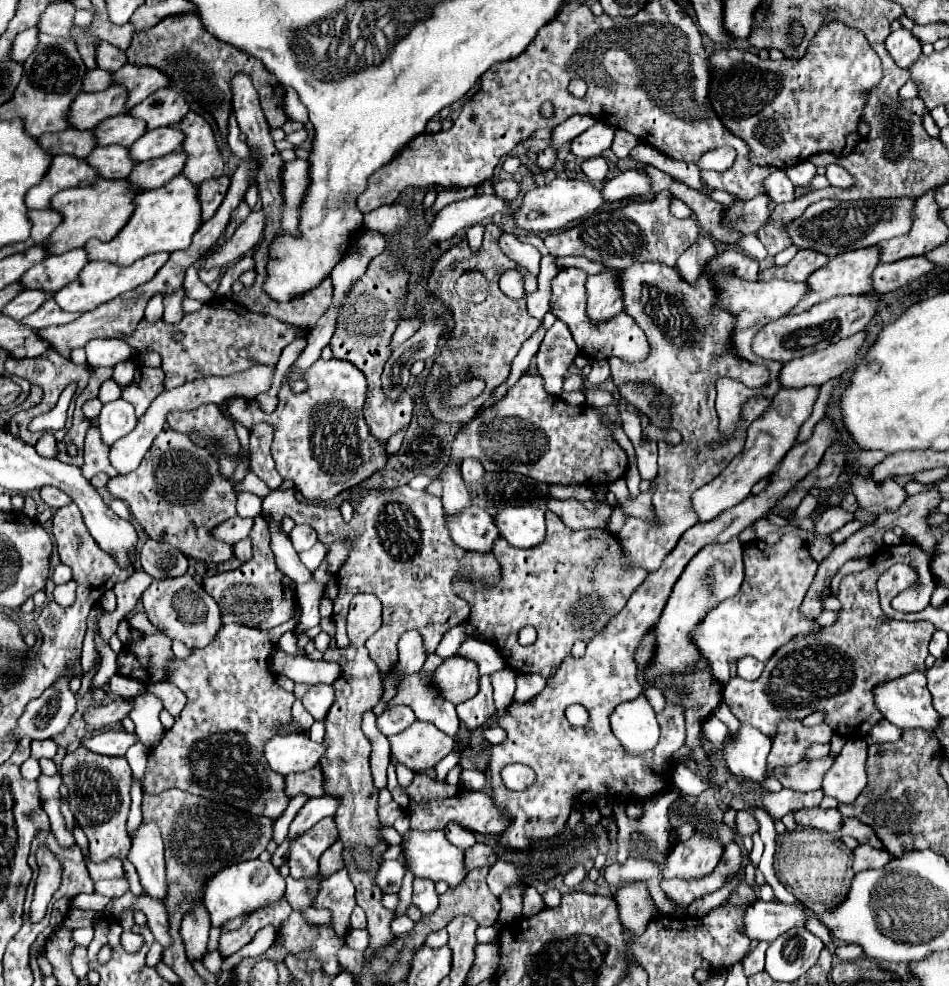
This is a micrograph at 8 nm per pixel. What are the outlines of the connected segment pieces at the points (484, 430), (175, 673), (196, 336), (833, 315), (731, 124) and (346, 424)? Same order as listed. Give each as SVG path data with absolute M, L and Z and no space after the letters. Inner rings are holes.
M523 374L515 386L511 386L505 398L489 408L483 408L479 416L471 422L463 424L453 440L453 458L477 458L485 470L513 470L517 474L529 474L529 478L545 484L595 484L613 482L621 478L627 470L627 456L623 448L611 438L599 420L599 412L607 412L609 418L621 424L617 406L593 408L593 406L557 406L561 398L551 396L543 390L543 382L539 376Z
M289 620L273 630L257 630L239 624L227 624L221 626L215 642L201 650L193 650L193 656L189 656L187 660L173 662L169 670L169 680L181 692L185 692L187 704L173 728L163 734L161 742L155 748L149 750L143 792L159 794L169 788L179 788L215 802L225 802L233 808L247 810L253 816L267 816L273 820L277 820L285 812L289 804L289 796L285 794L285 776L273 774L273 770L269 770L269 764L263 756L263 748L265 742L269 742L269 738L277 736L277 726L293 718L291 704L295 696L293 692L287 692L277 684L275 674L269 670L267 662L277 640L285 632L293 630L293 626L295 620Z
M215 298L203 304L201 310L193 314L185 314L179 324L165 324L159 320L157 324L149 324L141 320L137 330L125 340L135 348L137 354L155 351L163 358L165 388L177 388L189 380L205 378L205 376L229 376L241 374L241 370L249 370L257 362L265 362L267 366L275 366L279 362L281 350L295 340L293 326L269 318L267 314L249 312L245 308L229 310L225 306L237 306L229 298ZM175 334L183 338L177 340Z
M837 296L827 302L821 302L813 306L811 310L805 310L801 314L787 314L781 316L775 322L765 324L759 334L753 340L753 352L767 358L767 360L779 360L779 362L789 362L793 358L801 358L805 354L813 354L817 350L823 350L851 334L861 332L875 316L877 306L879 306L879 296Z
M831 22L827 24L825 28L821 28L815 38L811 40L809 48L807 48L807 54L803 58L783 58L779 62L775 60L759 60L759 56L755 52L745 52L745 50L737 50L737 48L729 48L729 50L719 50L715 52L711 58L713 62L713 82L711 82L711 104L717 112L717 116L721 118L721 122L735 134L739 136L741 140L747 142L747 146L751 148L751 162L753 164L759 164L759 166L777 166L777 168L789 168L789 166L795 166L807 158L811 158L813 154L819 154L819 152L835 152L835 150L841 150L845 146L845 138L851 134L851 132L857 132L857 124L859 124L859 116L861 116L861 106L863 106L863 98L861 98L861 92L863 90L869 90L873 88L879 78L881 78L881 60L879 56L871 50L869 42L863 38L861 32L853 30L853 28L847 28L839 22Z
M319 358L319 360L307 370L305 380L307 380L309 388L307 388L305 392L301 392L301 394L291 392L291 390L285 386L285 380L283 380L283 386L281 386L281 392L279 392L279 406L277 406L277 410L275 410L273 414L265 414L265 412L261 412L255 400L243 400L243 398L233 398L233 400L229 400L229 408L227 408L227 410L229 410L229 414L231 414L241 426L245 426L245 428L253 428L257 422L269 422L269 424L273 424L277 430L275 430L275 442L273 442L271 454L273 454L273 458L275 458L277 472L281 474L281 478L291 480L291 482L295 484L295 490L297 490L305 500L309 500L309 502L331 502L331 500L333 500L335 496L339 496L341 492L353 488L353 486L361 484L363 480L371 478L373 474L385 470L385 466L387 466L387 462L389 462L389 456L387 456L387 450L385 450L387 442L377 442L377 438L373 438L373 434L369 434L369 426L367 426L367 422L365 422L365 418L363 418L363 404L365 404L365 394L367 394L367 382L365 382L365 376L361 374L361 370L357 370L351 362L337 360L337 358L331 358L331 360L325 362L323 358Z

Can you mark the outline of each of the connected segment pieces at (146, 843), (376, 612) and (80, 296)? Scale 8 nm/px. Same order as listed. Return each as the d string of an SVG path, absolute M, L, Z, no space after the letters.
M141 822L131 832L131 850L127 858L137 868L145 894L149 894L151 898L163 898L167 892L167 884L163 840L157 822Z
M357 594L351 600L351 610L347 616L347 636L349 646L347 648L327 648L323 660L337 662L343 668L343 676L333 684L335 688L335 702L325 718L325 742L329 744L327 752L319 760L319 768L325 774L325 794L341 796L341 806L335 814L335 822L339 828L339 838L343 842L343 860L345 868L349 870L349 878L357 888L357 904L367 914L367 928L371 934L367 954L373 956L377 950L389 944L393 938L391 932L391 920L395 912L387 910L383 906L383 890L375 884L375 876L383 862L383 852L389 848L387 842L381 842L379 838L379 816L377 816L377 796L379 790L373 784L373 774L369 770L369 754L371 744L361 732L361 720L363 714L373 710L381 700L381 680L379 680L379 668L369 658L365 650L365 640L375 634L381 626L381 602L373 598L371 594Z
M157 252L157 254L149 254L129 266L117 266L117 264L111 264L111 262L89 262L89 266L85 266L79 274L77 280L73 280L71 284L67 284L65 288L61 288L57 294L55 294L55 302L65 310L65 312L89 312L89 310L95 310L99 304L127 292L127 290L133 290L145 282L149 282L157 270L169 260L169 254L165 252Z

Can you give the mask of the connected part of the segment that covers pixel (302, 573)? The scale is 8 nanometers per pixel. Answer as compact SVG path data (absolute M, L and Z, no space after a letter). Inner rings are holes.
M261 512L261 516L265 518L267 526L269 526L269 534L271 534L271 550L273 550L273 556L275 556L275 562L277 562L277 568L289 576L297 586L301 586L303 582L307 582L311 578L311 572L301 564L297 552L293 550L291 546L291 540L289 540L289 534L285 534L281 530L281 526L269 518L265 512Z

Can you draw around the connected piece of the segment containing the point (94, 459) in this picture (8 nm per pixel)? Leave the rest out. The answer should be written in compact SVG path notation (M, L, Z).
M93 424L85 436L85 466L81 470L85 478L93 478L99 472L105 472L109 478L119 476L119 472L109 462L109 446L101 440L101 434Z

